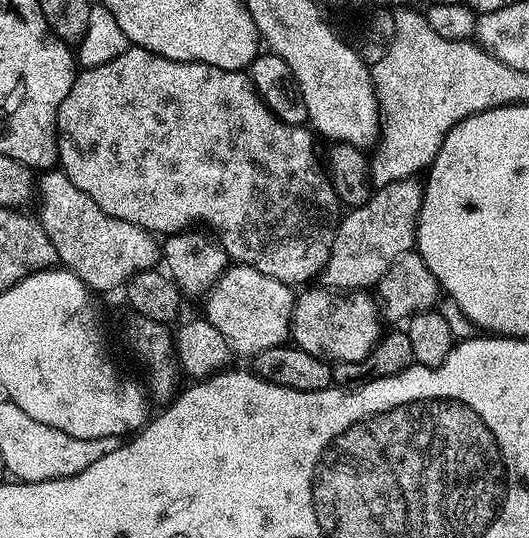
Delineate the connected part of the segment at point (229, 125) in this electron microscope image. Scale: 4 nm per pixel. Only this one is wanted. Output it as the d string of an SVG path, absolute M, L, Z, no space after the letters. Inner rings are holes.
M128 46L125 54L113 58L113 62L105 62L105 66L82 69L76 75L69 94L65 94L65 102L61 102L57 110L57 134L58 167L69 178L69 182L73 182L77 190L89 194L89 198L93 198L93 202L97 202L97 206L101 206L101 210L105 210L107 216L133 222L133 226L141 226L152 234L181 232L198 225L195 223L200 220L201 223L208 224L203 226L210 229L234 263L253 266L253 270L261 270L261 274L269 274L269 278L277 278L277 282L282 284L306 285L311 282L306 280L311 280L314 276L316 279L322 273L325 262L329 262L335 229L338 228L341 219L341 205L320 157L319 160L315 157L316 137L306 127L282 124L276 119L256 95L250 75L246 71L221 70L217 66L192 60L165 58L144 48Z

